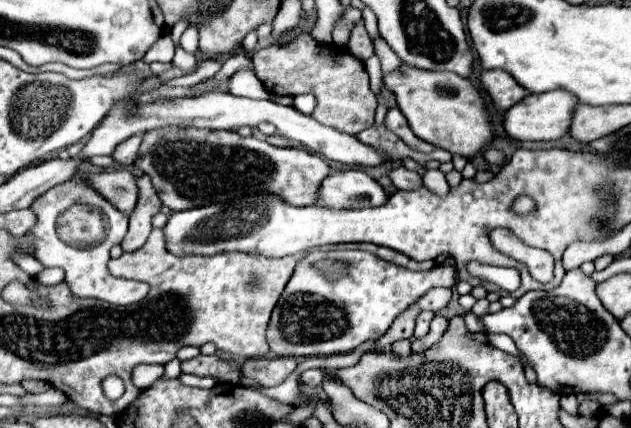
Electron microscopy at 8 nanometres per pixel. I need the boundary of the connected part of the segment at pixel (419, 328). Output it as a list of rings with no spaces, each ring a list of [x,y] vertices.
[[[420,312],[418,320],[416,320],[416,330],[414,330],[416,338],[422,338],[428,332],[428,326],[430,326],[432,318],[434,318],[434,312]]]

